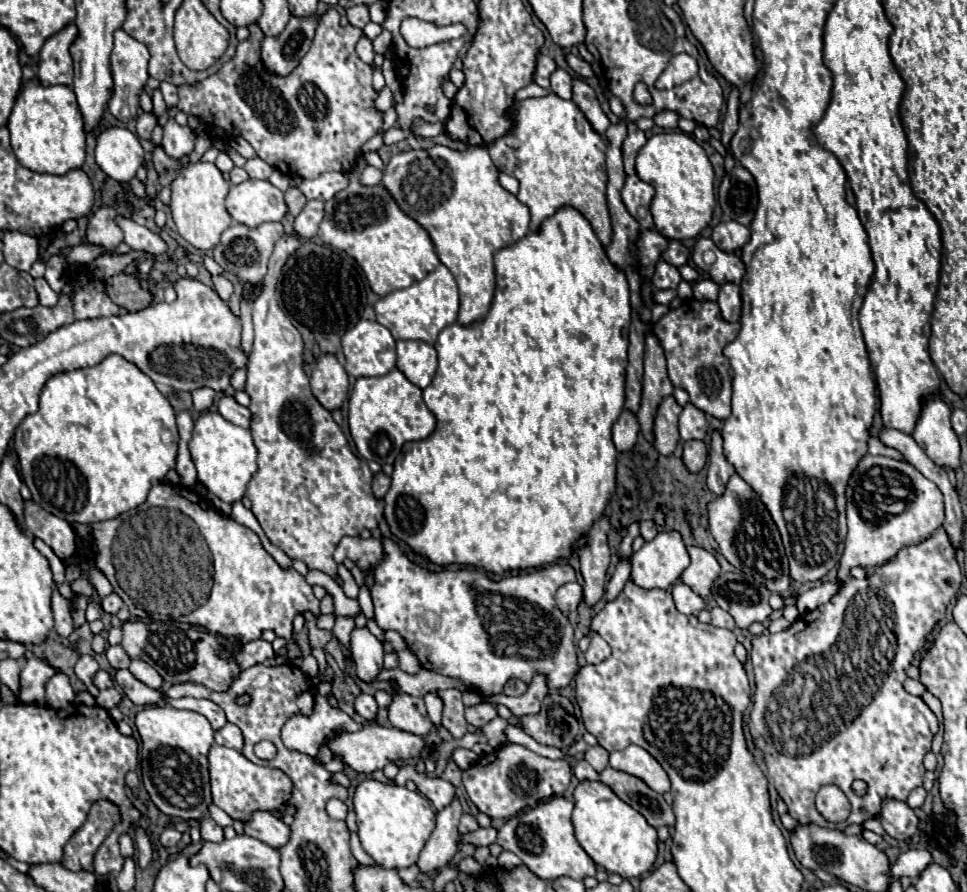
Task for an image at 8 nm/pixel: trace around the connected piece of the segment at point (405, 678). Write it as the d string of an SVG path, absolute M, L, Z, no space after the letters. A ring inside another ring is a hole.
M382 668L376 678L384 680L384 682L396 682L402 692L412 694L412 696L424 696L428 692L438 692L438 690L446 690L446 688L466 690L460 680L430 672L430 670L420 670L418 674L408 674L400 668L394 668L394 670Z

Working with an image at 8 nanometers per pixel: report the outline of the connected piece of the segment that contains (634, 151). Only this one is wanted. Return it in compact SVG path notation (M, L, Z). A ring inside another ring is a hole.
M628 122L628 136L622 144L622 156L624 156L624 168L626 174L634 172L634 160L640 152L640 148L646 144L646 134L632 122Z

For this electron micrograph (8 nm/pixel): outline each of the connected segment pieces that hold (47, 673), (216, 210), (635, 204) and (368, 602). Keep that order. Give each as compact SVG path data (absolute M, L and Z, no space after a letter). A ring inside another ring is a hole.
M38 658L26 660L20 672L20 694L18 700L26 704L44 704L44 684L56 672L50 664L44 664Z
M210 162L188 164L172 180L170 188L172 188L170 210L172 210L172 218L176 222L178 234L198 250L212 250L220 242L222 232L232 224L232 218L224 208L224 198L230 186L224 180L222 172Z
M636 174L626 178L626 184L622 188L622 200L626 204L626 210L638 220L638 224L644 230L654 228L652 216L650 216L650 202L654 196L654 188L646 182L642 182Z
M366 582L360 586L360 594L358 594L358 602L360 602L360 608L364 610L366 618L372 618L374 616L374 610L372 610L372 598L370 598L370 590L366 586Z

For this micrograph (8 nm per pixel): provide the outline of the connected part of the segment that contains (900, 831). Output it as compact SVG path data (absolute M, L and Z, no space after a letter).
M884 798L880 818L886 834L896 840L908 840L918 831L919 819L914 810L896 798Z

